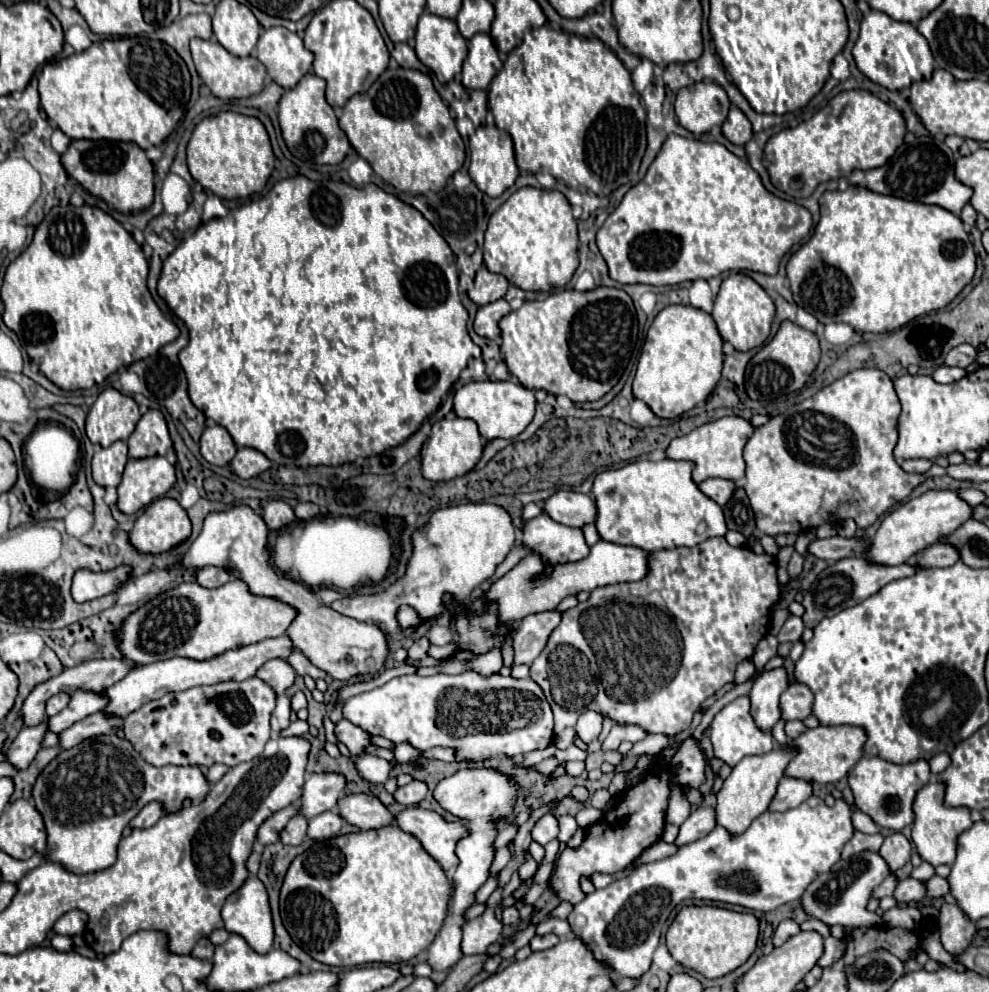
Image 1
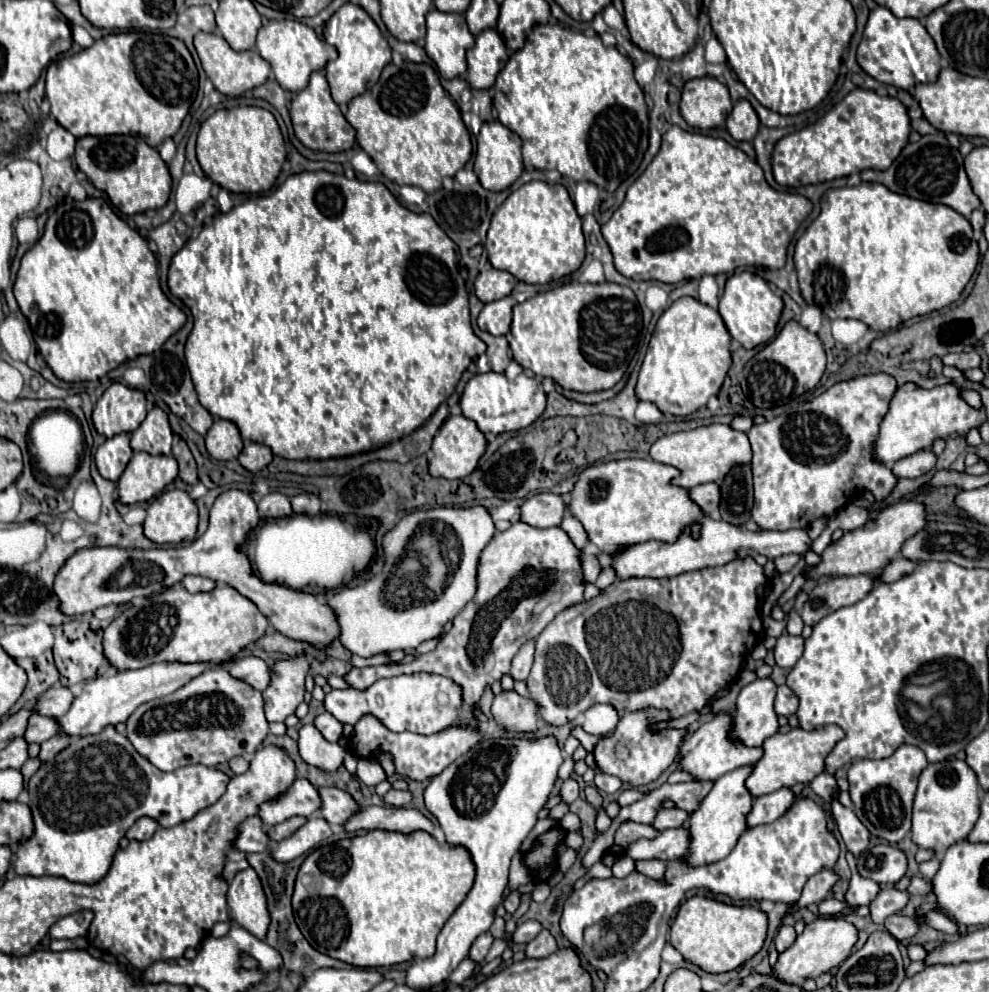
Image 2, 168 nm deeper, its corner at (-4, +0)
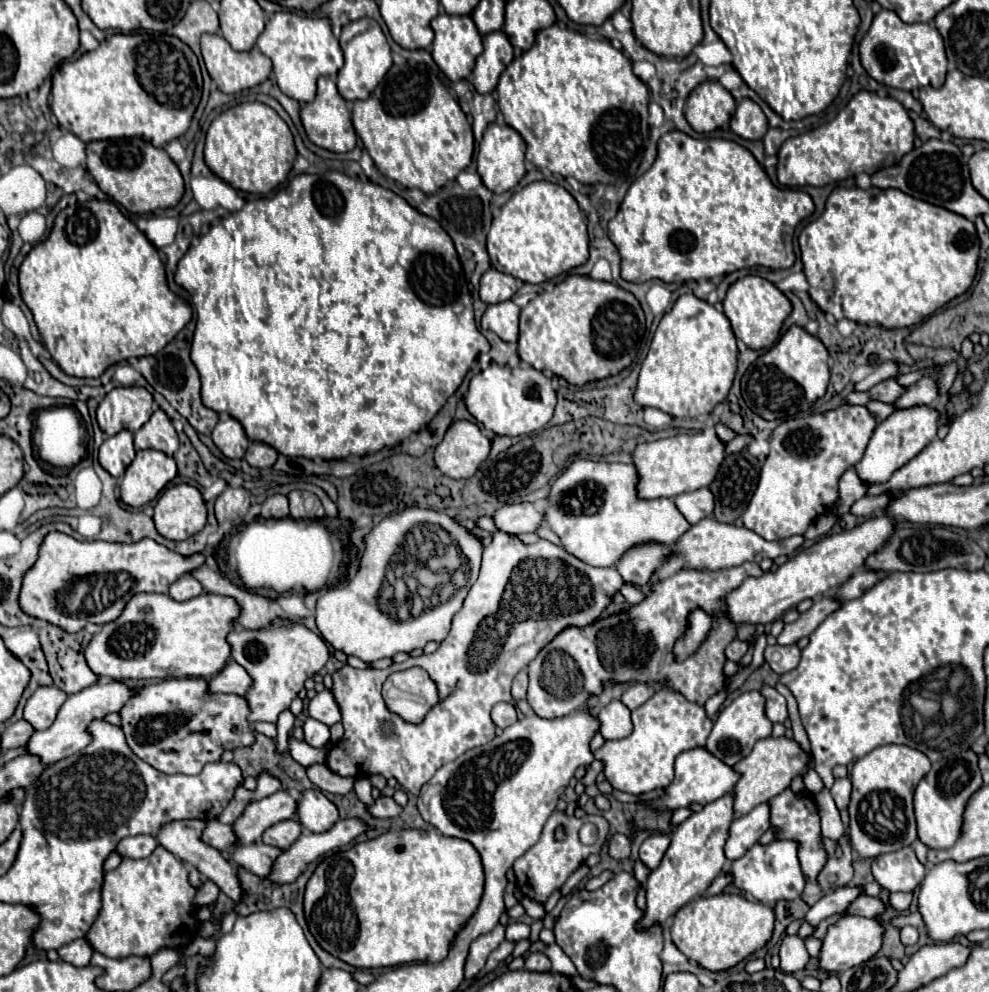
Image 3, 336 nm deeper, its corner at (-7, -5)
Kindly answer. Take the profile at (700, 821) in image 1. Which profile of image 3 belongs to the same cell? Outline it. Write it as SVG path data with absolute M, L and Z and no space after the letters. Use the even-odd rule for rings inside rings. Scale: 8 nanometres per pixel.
M651 834L639 848L639 860L651 870L655 870L661 864L669 844L671 844L671 838L667 834Z

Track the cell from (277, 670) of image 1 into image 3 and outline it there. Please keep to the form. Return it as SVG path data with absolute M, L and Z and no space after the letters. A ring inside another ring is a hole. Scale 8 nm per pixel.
M229 660L227 666L209 680L209 692L231 692L245 696L247 688L251 688L251 676L247 676L247 670L241 664L235 664L235 660Z

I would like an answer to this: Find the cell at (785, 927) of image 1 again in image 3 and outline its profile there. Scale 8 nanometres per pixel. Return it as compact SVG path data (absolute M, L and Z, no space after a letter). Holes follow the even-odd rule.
M785 936L781 942L781 948L779 948L779 956L781 956L781 970L783 972L801 970L801 968L805 968L805 964L811 958L799 936Z

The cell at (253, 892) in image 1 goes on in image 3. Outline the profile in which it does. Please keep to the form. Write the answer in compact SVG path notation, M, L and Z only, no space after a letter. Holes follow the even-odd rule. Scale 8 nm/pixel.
M177 820L177 822L169 822L157 834L157 842L161 846L165 846L169 852L173 852L177 858L181 858L185 864L199 868L199 872L203 872L207 878L211 878L233 902L235 900L243 900L243 888L239 884L239 876L237 876L233 864L217 848L211 848L209 844L203 844L203 838L201 838L203 828L205 828L203 820Z

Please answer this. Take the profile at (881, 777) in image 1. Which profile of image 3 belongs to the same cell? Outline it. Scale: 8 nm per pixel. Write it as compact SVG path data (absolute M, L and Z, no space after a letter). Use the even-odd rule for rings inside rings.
M887 744L879 746L867 756L859 758L851 770L853 794L849 802L849 836L851 846L859 858L877 858L887 852L901 850L917 840L915 814L913 814L913 792L915 784L931 770L929 758L909 746Z

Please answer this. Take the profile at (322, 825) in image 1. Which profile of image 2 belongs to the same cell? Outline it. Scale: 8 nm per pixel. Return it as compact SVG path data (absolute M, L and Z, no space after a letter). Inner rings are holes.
M312 815L294 835L278 841L274 847L268 849L270 857L276 863L290 863L300 855L306 855L310 849L314 849L320 841L328 839L332 835L332 829L320 815Z

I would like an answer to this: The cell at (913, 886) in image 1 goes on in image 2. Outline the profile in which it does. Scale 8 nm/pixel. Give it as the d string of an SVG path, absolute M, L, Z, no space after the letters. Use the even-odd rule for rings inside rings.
M884 885L878 895L870 901L870 917L874 923L884 923L888 915L894 915L908 903L908 893L906 891L896 891L888 885Z

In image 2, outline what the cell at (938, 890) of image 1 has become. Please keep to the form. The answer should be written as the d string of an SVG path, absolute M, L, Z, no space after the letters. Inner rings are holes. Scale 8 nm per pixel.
M912 879L910 881L910 885L908 885L908 889L906 889L910 895L918 895L918 893L930 893L930 887L928 887L928 879Z

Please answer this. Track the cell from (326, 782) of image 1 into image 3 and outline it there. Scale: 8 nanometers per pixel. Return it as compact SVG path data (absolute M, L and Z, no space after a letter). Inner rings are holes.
M279 790L263 800L249 804L243 816L233 824L239 844L257 842L269 826L295 818L295 804L299 804L299 800L293 798L287 790Z

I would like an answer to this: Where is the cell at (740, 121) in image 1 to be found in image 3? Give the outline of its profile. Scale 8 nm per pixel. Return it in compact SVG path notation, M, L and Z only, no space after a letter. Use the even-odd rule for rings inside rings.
M745 98L731 118L731 130L743 140L761 140L767 132L767 118L759 104Z

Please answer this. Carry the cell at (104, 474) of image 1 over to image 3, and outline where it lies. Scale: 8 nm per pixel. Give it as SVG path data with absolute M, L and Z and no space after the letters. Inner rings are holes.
M123 430L107 438L98 450L98 461L113 478L121 478L127 466L133 462L133 434Z

